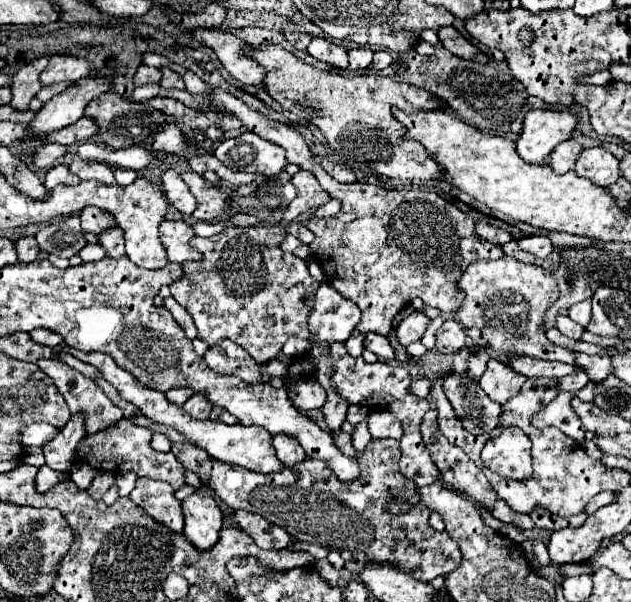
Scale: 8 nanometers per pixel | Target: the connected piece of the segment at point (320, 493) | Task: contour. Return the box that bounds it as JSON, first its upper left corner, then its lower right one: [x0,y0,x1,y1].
[95,379,461,583]

